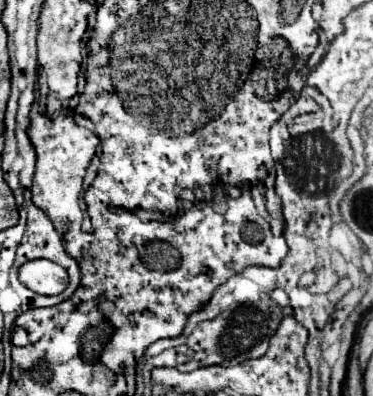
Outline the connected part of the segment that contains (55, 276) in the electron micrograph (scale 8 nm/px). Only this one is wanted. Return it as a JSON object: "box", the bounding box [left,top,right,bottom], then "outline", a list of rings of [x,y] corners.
{"box":[19,259,69,295],"outline":[[[45,259],[27,261],[19,269],[19,279],[39,295],[59,295],[69,285],[67,271],[61,265]]]}

